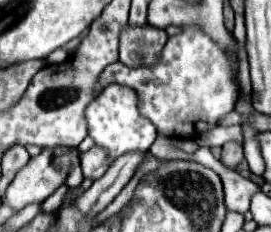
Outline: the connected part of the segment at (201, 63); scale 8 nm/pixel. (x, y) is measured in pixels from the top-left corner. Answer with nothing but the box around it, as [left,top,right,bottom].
[98,26,238,138]

